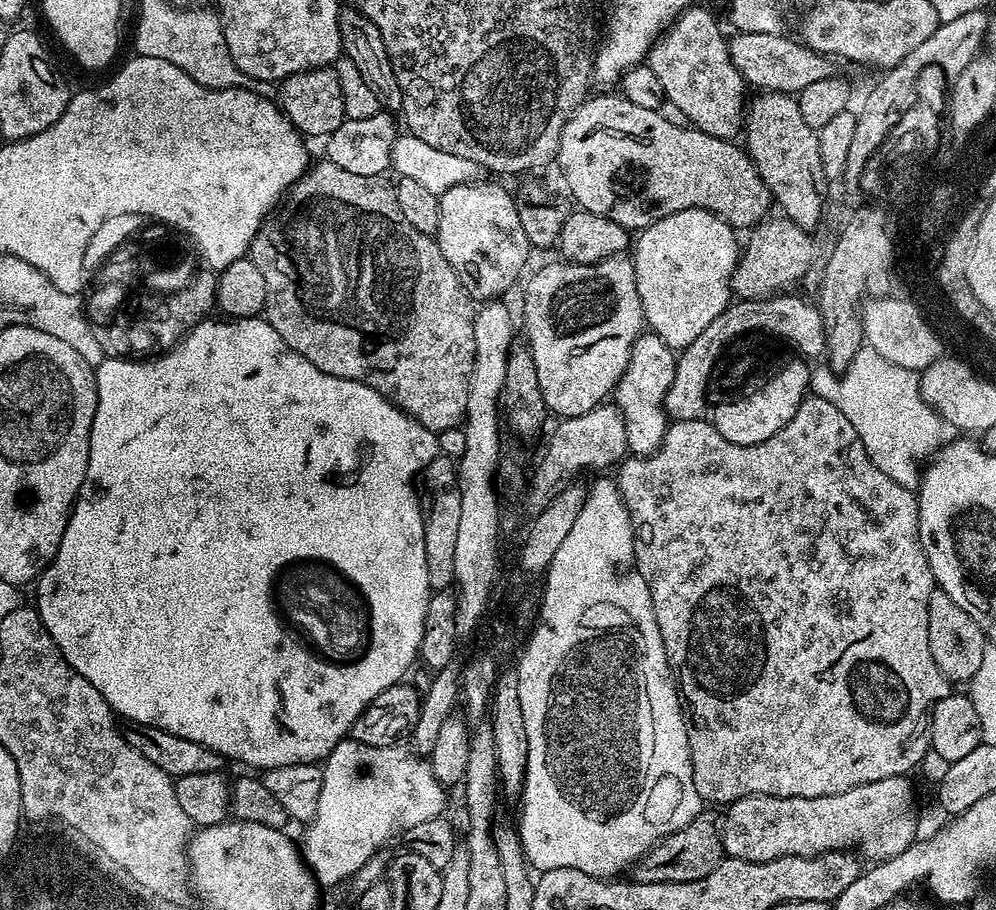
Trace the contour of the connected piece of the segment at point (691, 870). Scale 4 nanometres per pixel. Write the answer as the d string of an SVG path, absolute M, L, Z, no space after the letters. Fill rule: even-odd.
M707 814L695 816L690 823L674 834L662 838L652 849L641 856L630 869L634 884L677 884L706 878L725 859L724 844L720 841L720 828Z

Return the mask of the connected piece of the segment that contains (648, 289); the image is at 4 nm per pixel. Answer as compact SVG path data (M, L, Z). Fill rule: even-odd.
M701 208L678 210L669 216L653 219L649 228L643 229L635 237L632 265L636 268L636 285L639 297L642 298L644 323L655 332L662 342L666 342L673 350L683 350L726 310L734 299L732 291L732 275L736 269L736 261L740 259L741 245L736 245L737 233L722 218L713 212Z

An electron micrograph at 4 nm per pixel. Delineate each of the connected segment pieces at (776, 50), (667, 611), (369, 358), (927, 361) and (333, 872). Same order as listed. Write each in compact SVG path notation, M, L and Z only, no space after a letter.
M737 31L732 35L736 36L727 37L730 58L738 72L742 74L745 85L752 87L753 84L756 90L799 94L813 82L837 75L838 68L832 65L835 64L833 57L816 52L799 39L791 40L780 32Z
M807 395L798 406L798 414L778 430L778 434L770 434L766 442L758 442L754 446L738 446L722 438L712 424L711 419L677 420L669 423L662 446L652 456L629 455L619 465L620 473L614 476L622 502L632 520L632 537L634 538L635 569L646 582L650 590L650 602L654 606L654 618L658 622L658 630L662 634L662 646L666 650L668 664L672 668L677 689L682 701L684 725L690 746L692 773L694 774L694 790L698 790L701 801L727 806L738 798L747 796L793 796L794 798L822 798L830 794L842 794L846 790L854 790L854 786L862 786L866 782L878 782L882 778L903 776L911 773L911 768L930 752L930 713L932 707L942 698L950 694L950 682L938 670L938 662L934 662L934 654L930 654L930 630L928 629L928 603L930 594L937 591L936 579L932 577L930 566L926 562L926 554L922 550L920 531L918 530L917 493L911 488L898 486L894 478L882 474L874 462L866 454L866 446L862 446L862 438L858 438L858 430L850 426L846 414L834 406L834 402L826 402L821 396Z
M320 158L317 164L315 161L300 179L292 183L271 217L260 225L256 237L252 239L250 259L262 273L262 278L266 282L266 306L262 313L263 319L267 320L270 326L274 326L278 334L282 334L282 342L286 342L290 350L302 354L306 362L314 362L314 366L318 366L318 370L326 374L362 382L378 390L378 394L391 400L413 420L417 420L422 426L439 434L442 430L459 428L464 424L466 398L470 391L470 378L474 370L476 308L473 297L468 295L466 286L460 281L454 266L446 262L446 254L442 254L436 237L422 234L422 230L414 230L414 226L406 222L402 210L398 210L395 187L391 183L387 184L386 181L387 179L379 176L354 174L342 170L342 166L334 166L334 162L330 162L327 158Z
M894 295L872 298L863 305L860 318L864 325L864 339L867 347L882 354L886 362L894 362L894 366L906 366L906 370L919 374L935 360L941 359L942 337L915 299L899 300Z
M345 738L339 740L334 746L334 750L323 761L322 767L324 769L324 777L322 778L322 792L318 794L318 808L314 814L314 818L307 825L308 828L304 832L304 844L302 840L302 855L304 863L312 870L312 875L316 878L317 885L325 886L324 884L340 884L347 881L355 872L364 865L370 857L377 855L378 848L376 848L376 812L380 812L384 808L384 834L388 838L394 837L396 834L404 834L414 826L418 826L421 822L428 822L432 818L443 815L446 808L446 788L437 782L430 770L426 770L426 762L423 757L420 757L413 751L405 750L400 744L395 744L390 747L366 746L359 744L354 738Z

